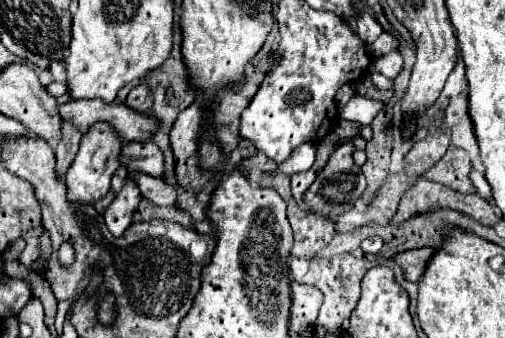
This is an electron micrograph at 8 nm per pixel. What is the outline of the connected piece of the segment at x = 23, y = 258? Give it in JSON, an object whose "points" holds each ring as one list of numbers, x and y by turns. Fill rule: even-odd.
{"points":[[36,228,34,232,28,232,26,236,24,236,24,240,26,240,26,248,24,248,24,252,20,254,20,262,28,268,34,260,38,260,38,256,40,256,40,248,38,248,38,236,42,234,42,228]]}

